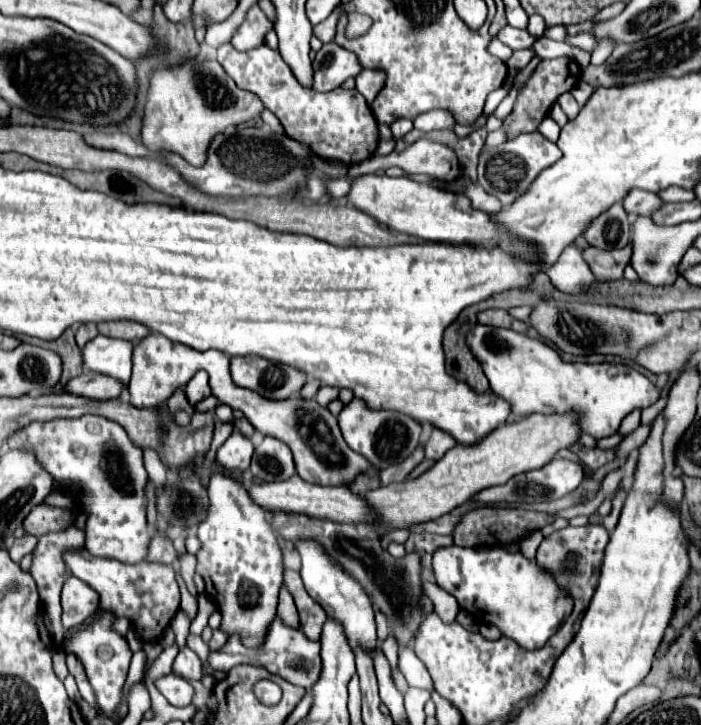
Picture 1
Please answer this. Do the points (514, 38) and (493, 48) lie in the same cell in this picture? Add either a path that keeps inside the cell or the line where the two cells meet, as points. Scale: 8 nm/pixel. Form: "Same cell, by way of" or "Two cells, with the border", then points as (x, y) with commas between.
Two cells, with the border (496, 37), (504, 45), (508, 45), (510, 49), (513, 49), (513, 51)

